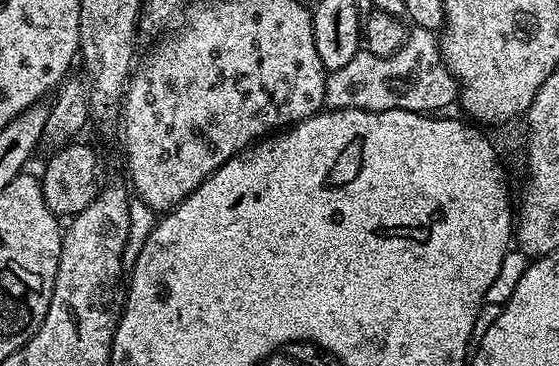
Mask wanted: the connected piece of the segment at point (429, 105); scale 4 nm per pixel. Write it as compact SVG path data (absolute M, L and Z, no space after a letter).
M414 26L405 43L393 55L379 57L361 49L343 68L330 70L324 104L330 109L411 110L432 114L446 109L458 98L458 85L440 55L436 32Z

